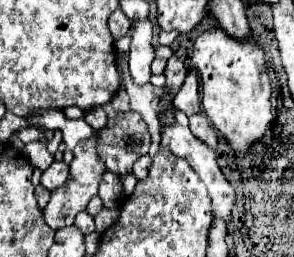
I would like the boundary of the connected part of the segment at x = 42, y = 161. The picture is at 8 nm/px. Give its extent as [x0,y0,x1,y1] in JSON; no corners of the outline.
[23,141,53,171]

